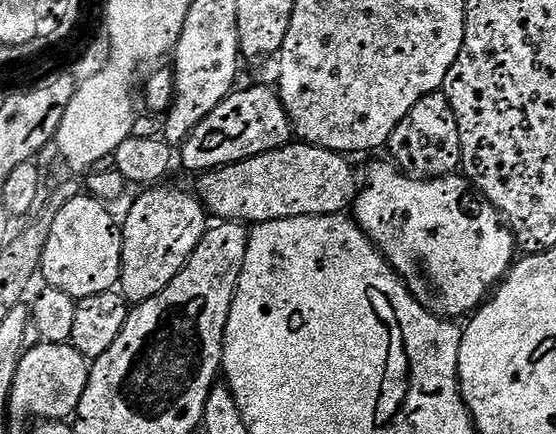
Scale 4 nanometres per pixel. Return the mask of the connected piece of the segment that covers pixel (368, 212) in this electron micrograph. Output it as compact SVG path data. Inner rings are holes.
M387 161L377 162L368 171L367 186L358 190L353 202L354 220L425 308L444 319L460 319L474 314L507 276L516 260L517 242L510 224L501 219L494 203L488 201L466 176L424 179L408 175L398 165Z

